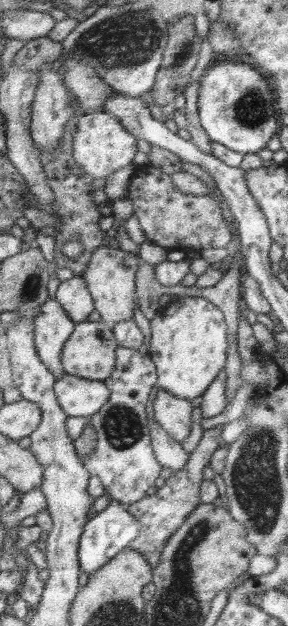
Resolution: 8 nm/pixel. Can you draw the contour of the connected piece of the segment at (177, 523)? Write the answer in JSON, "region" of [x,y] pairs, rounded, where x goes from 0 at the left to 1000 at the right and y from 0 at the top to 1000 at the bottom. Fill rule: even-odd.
{"region":[[[767,682],[726,684],[701,688],[701,696],[663,722],[649,743],[622,751],[597,754],[590,762],[573,768],[573,775],[549,781],[542,789],[507,792],[476,804],[444,807],[448,818],[483,831],[490,837],[490,855],[455,867],[455,877],[483,880],[490,887],[514,895],[531,907],[545,907],[559,898],[559,890],[580,867],[615,853],[615,848],[649,835],[656,823],[684,813],[691,807],[691,778],[705,768],[698,752],[722,741],[736,720],[757,714],[753,708],[767,704],[760,693]]]}

